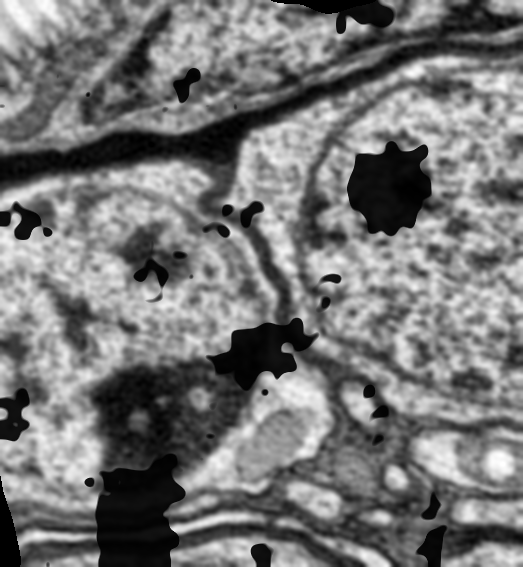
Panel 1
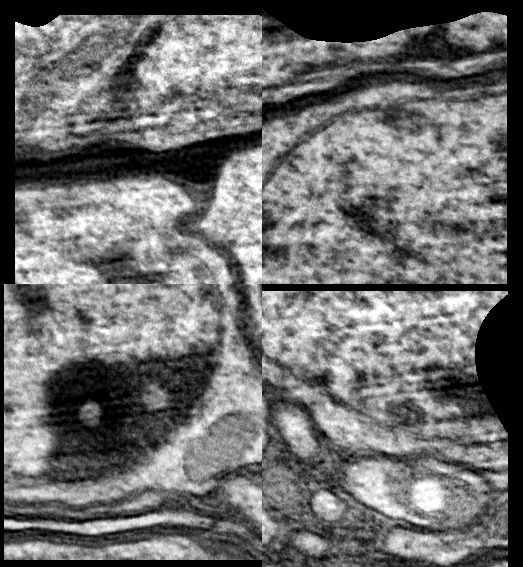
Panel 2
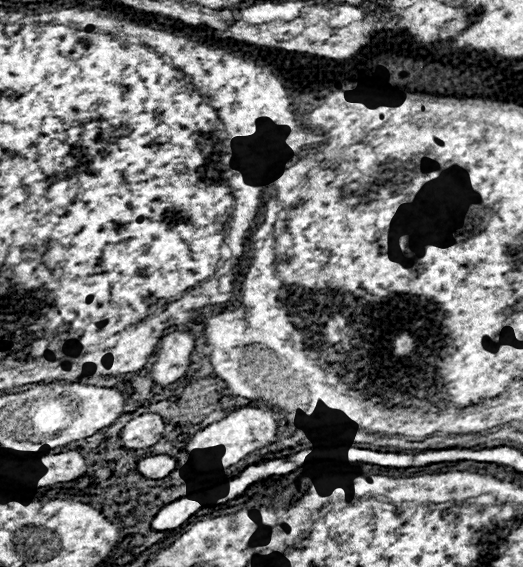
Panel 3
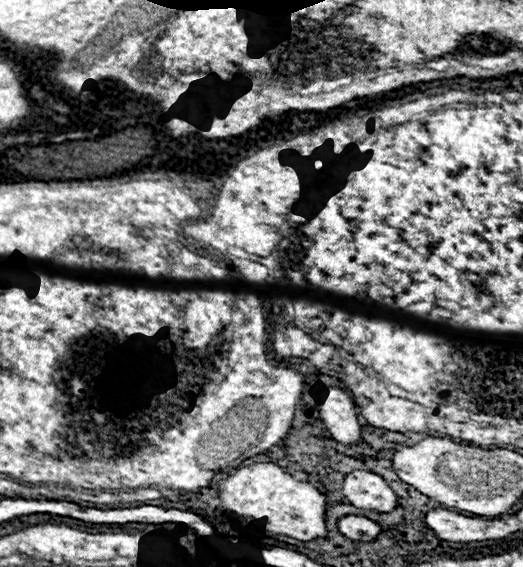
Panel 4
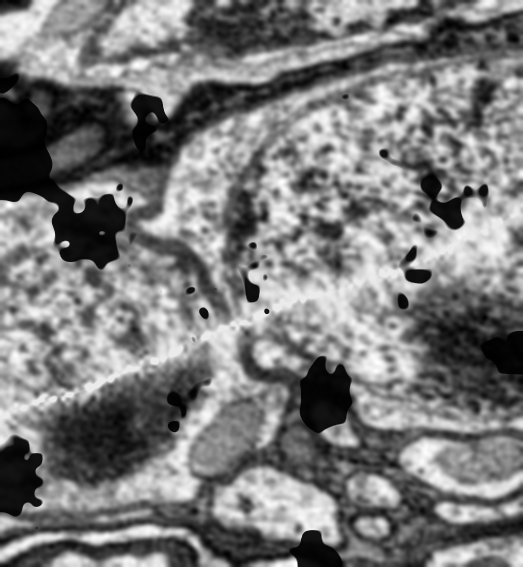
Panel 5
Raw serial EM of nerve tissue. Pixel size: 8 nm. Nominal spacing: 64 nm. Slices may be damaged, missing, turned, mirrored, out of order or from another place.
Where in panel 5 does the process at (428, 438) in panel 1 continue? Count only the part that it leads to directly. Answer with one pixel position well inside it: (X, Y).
(487, 468)

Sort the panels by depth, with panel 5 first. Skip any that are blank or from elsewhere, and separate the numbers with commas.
5, 4, 3, 2, 1

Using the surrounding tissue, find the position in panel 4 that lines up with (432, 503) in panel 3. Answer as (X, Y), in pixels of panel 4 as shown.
(70, 558)

